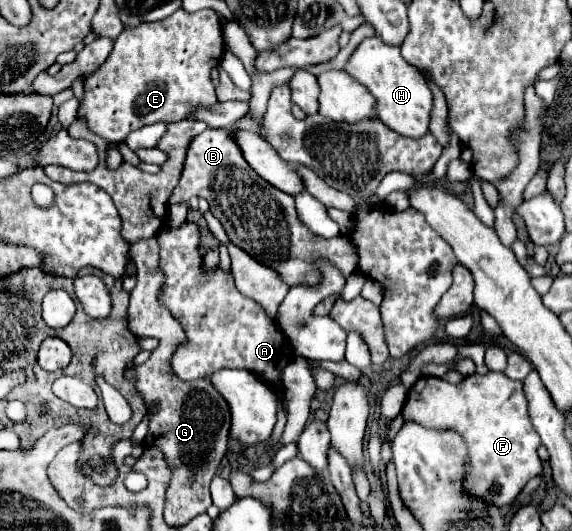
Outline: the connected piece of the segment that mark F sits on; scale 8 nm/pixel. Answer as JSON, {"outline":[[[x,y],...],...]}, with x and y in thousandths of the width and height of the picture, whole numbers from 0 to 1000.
{"outline":[[[881,701],[825,704],[801,723],[734,708],[717,731],[717,757],[710,753],[703,783],[706,795],[727,795],[766,814],[790,810],[811,825],[818,863],[811,866],[808,919],[850,949],[888,953],[927,900],[948,893],[948,866],[937,855],[944,821],[923,783],[913,719],[892,716]]]}

